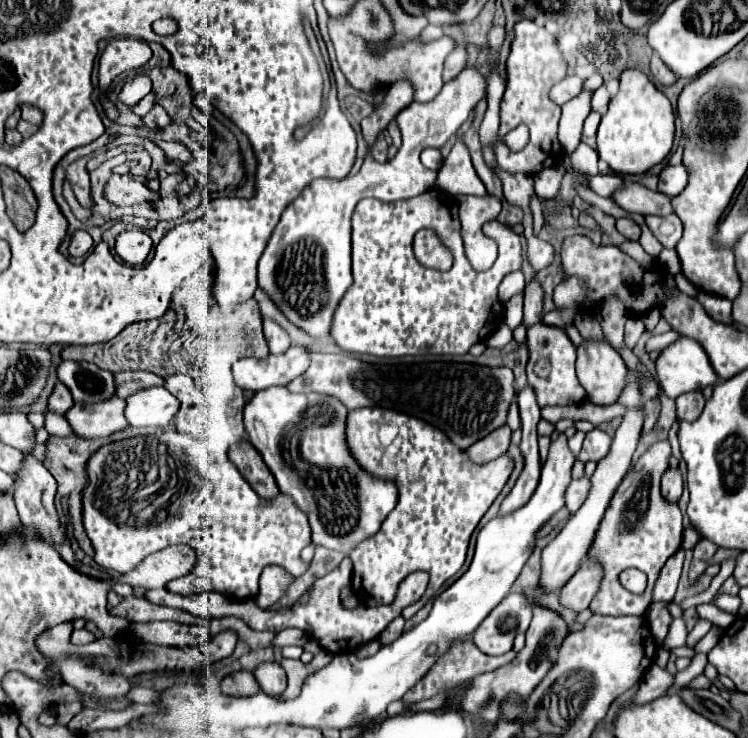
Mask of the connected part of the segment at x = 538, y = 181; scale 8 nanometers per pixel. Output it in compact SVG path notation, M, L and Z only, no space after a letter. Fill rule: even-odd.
M552 166L552 168L544 168L542 172L538 172L534 176L534 190L540 198L552 198L558 188L560 188L560 180L566 172L560 170L560 166Z

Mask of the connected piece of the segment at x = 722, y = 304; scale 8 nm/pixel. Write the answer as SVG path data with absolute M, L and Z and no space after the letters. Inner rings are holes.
M698 292L696 300L704 306L704 310L716 320L716 322L724 322L724 324L732 324L730 320L730 310L732 310L732 302L714 294L704 294Z

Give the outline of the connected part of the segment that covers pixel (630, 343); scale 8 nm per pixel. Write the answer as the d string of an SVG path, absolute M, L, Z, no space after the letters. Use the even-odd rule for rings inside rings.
M628 318L624 329L624 342L626 347L633 349L644 332L645 325L640 318Z

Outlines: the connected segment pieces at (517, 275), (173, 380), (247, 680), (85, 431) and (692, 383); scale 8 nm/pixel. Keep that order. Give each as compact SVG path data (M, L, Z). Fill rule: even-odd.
M510 272L506 280L502 280L498 289L498 298L502 303L506 303L512 296L524 292L524 274L522 272Z
M176 374L176 376L168 376L164 378L164 386L184 404L184 406L196 406L202 402L204 394L196 388L196 384L192 382L192 378Z
M238 670L238 672L232 672L232 674L224 676L220 688L230 692L230 694L234 694L234 696L246 696L250 692L258 692L260 690L258 682L254 680L254 674L246 672L246 670Z
M120 398L106 400L106 404L74 404L66 414L66 420L74 434L82 438L106 438L130 426L124 416L124 408L126 402Z
M680 338L664 348L656 360L656 374L668 398L678 398L684 392L702 390L718 382L708 354L692 338Z

